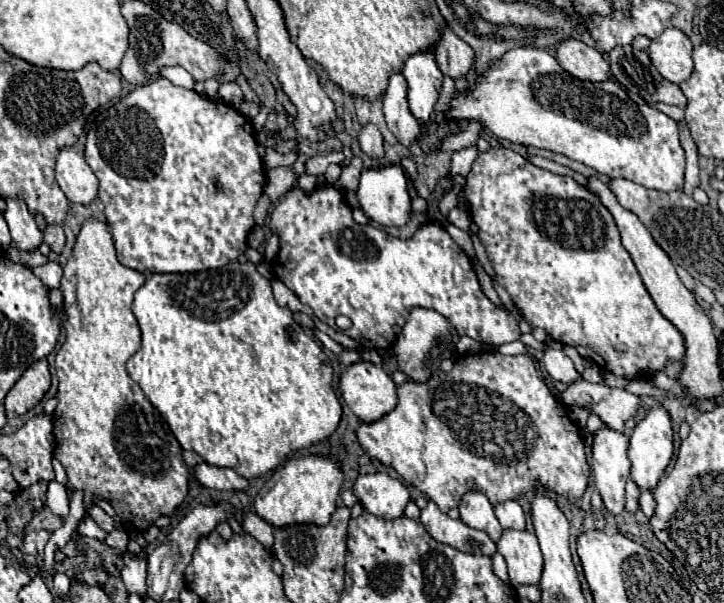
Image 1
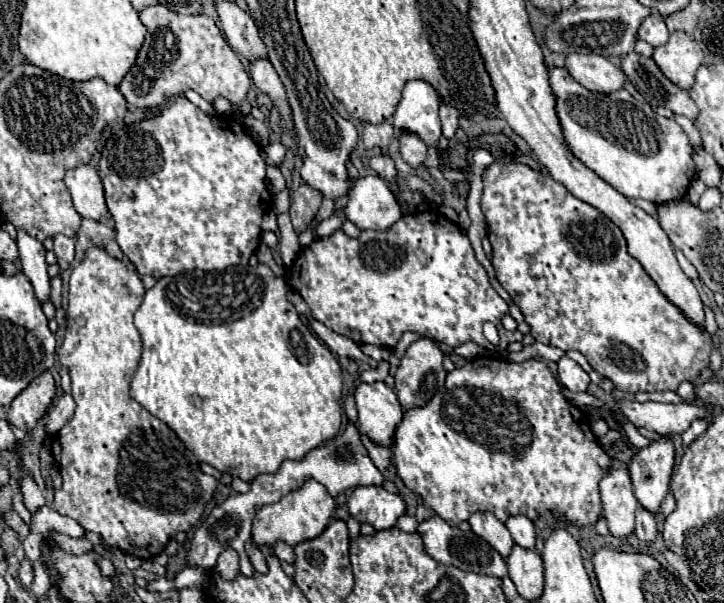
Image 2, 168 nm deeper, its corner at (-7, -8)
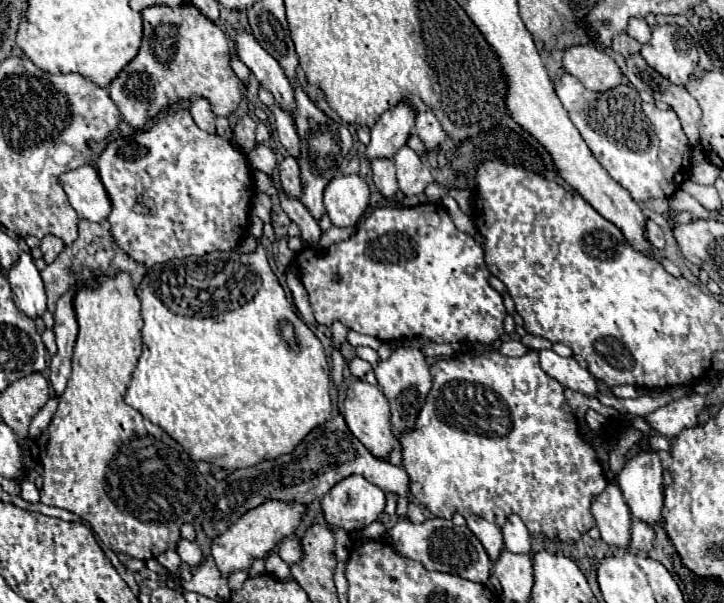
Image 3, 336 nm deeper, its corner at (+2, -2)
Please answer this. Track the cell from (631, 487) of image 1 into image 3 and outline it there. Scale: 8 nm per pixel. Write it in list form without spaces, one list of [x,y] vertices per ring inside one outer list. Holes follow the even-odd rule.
[[[635,519],[633,527],[631,527],[631,547],[637,551],[645,551],[645,553],[649,553],[655,547],[653,529],[639,519]]]

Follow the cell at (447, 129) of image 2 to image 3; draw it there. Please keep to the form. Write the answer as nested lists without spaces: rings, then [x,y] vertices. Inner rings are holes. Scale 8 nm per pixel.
[[[425,111],[425,113],[419,113],[417,119],[415,119],[415,129],[417,129],[417,135],[419,139],[423,141],[425,145],[425,157],[431,153],[431,151],[437,151],[437,147],[447,139],[447,135],[443,133],[437,117],[431,113],[431,111]]]

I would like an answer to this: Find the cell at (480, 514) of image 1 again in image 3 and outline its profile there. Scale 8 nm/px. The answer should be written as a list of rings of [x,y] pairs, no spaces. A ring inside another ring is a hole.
[[[471,515],[467,519],[467,527],[483,543],[489,559],[491,561],[497,561],[497,557],[503,551],[503,535],[501,535],[501,529],[495,523],[489,523],[489,521],[485,521],[481,517],[475,517],[475,515]]]

